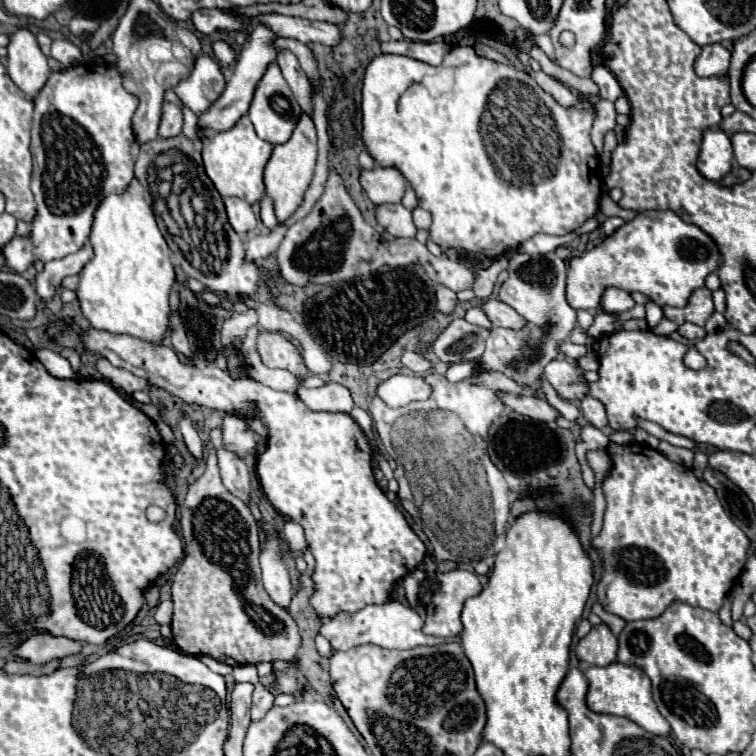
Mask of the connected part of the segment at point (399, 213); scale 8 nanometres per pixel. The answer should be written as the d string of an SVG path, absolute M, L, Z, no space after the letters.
M379 204L375 206L375 218L393 236L413 238L417 232L411 212L403 204Z

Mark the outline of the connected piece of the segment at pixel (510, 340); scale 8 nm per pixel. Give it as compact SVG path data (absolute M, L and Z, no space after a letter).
M553 252L549 254L511 254L509 256L509 278L501 284L499 300L511 306L519 316L525 318L525 326L519 330L493 328L487 338L487 348L477 360L479 370L501 372L507 378L523 386L527 396L545 400L541 386L545 366L559 354L561 342L565 342L577 324L577 312L565 298L565 262Z

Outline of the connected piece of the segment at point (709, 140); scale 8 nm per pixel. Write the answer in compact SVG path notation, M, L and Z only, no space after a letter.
M707 128L701 140L701 152L697 168L707 180L721 180L733 164L733 148L729 136L715 128Z

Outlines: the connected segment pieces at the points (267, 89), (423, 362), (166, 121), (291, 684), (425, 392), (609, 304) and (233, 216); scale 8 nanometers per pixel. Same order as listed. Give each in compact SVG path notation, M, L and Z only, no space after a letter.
M275 62L269 64L267 72L263 74L263 78L259 80L259 84L255 88L255 96L253 96L253 102L249 108L249 118L255 126L257 136L271 144L283 144L285 140L289 140L299 114L301 114L301 106L297 104L289 84L285 84L285 78L283 78L279 66Z
M405 352L403 358L401 358L401 362L403 362L403 366L407 366L409 370L413 370L415 374L425 374L425 372L429 372L429 370L433 368L431 360L425 358L425 356L419 354L419 352Z
M163 102L163 116L161 116L161 124L159 124L159 136L161 138L171 138L181 134L183 128L183 112L179 106L171 104L171 102Z
M273 664L273 672L277 674L277 682L275 686L281 692L297 692L301 682L297 680L297 670L293 668L293 664Z
M393 374L377 386L377 396L389 408L401 408L415 400L425 400L429 396L429 386L421 376Z
M609 288L609 290L605 290L601 304L603 304L603 310L607 310L607 312L625 312L635 306L635 300L623 290Z
M225 198L225 210L229 216L229 224L237 234L247 234L257 226L257 218L251 210L251 206L241 198Z

